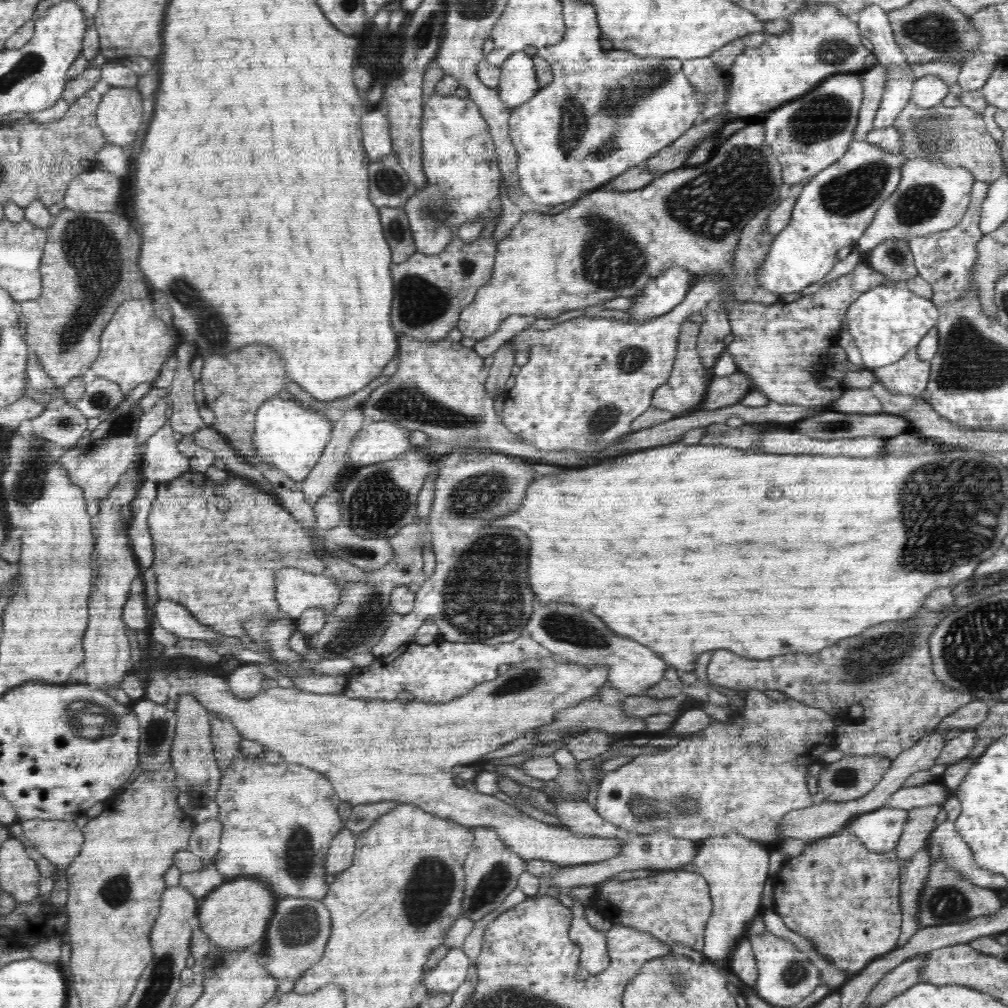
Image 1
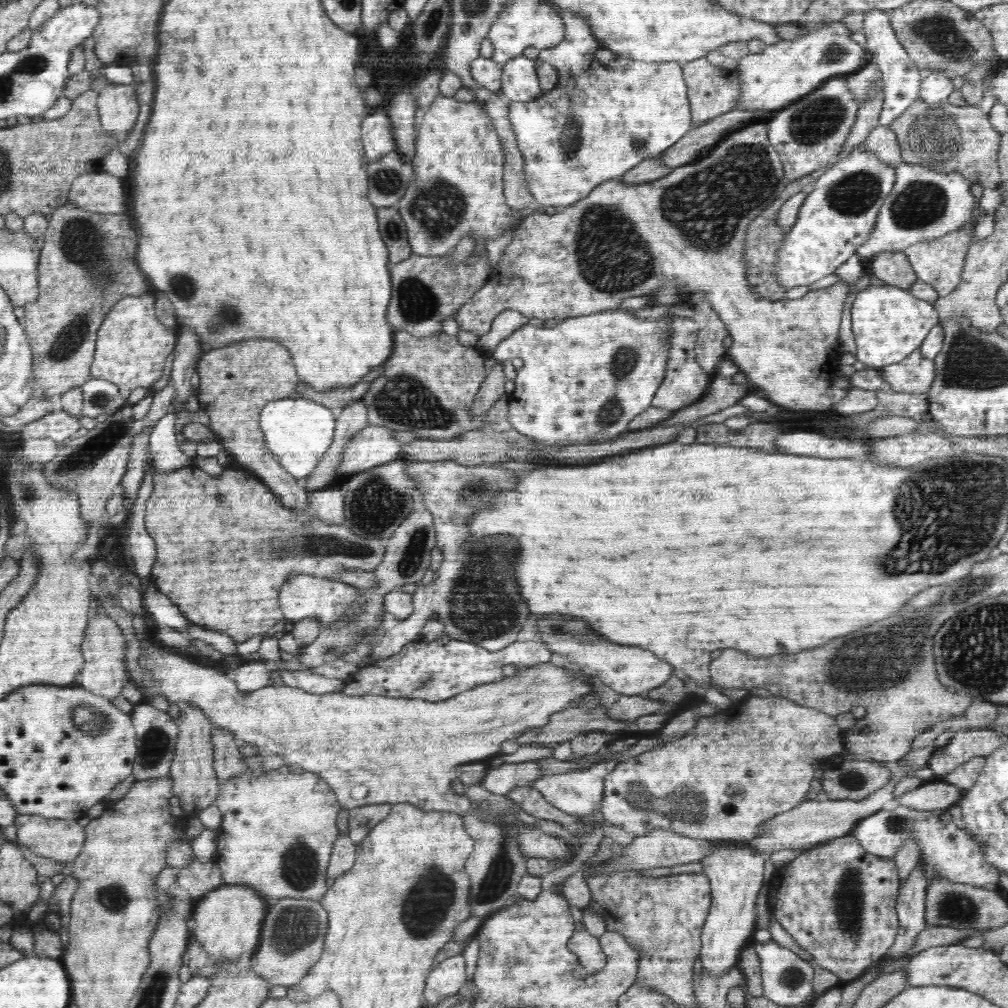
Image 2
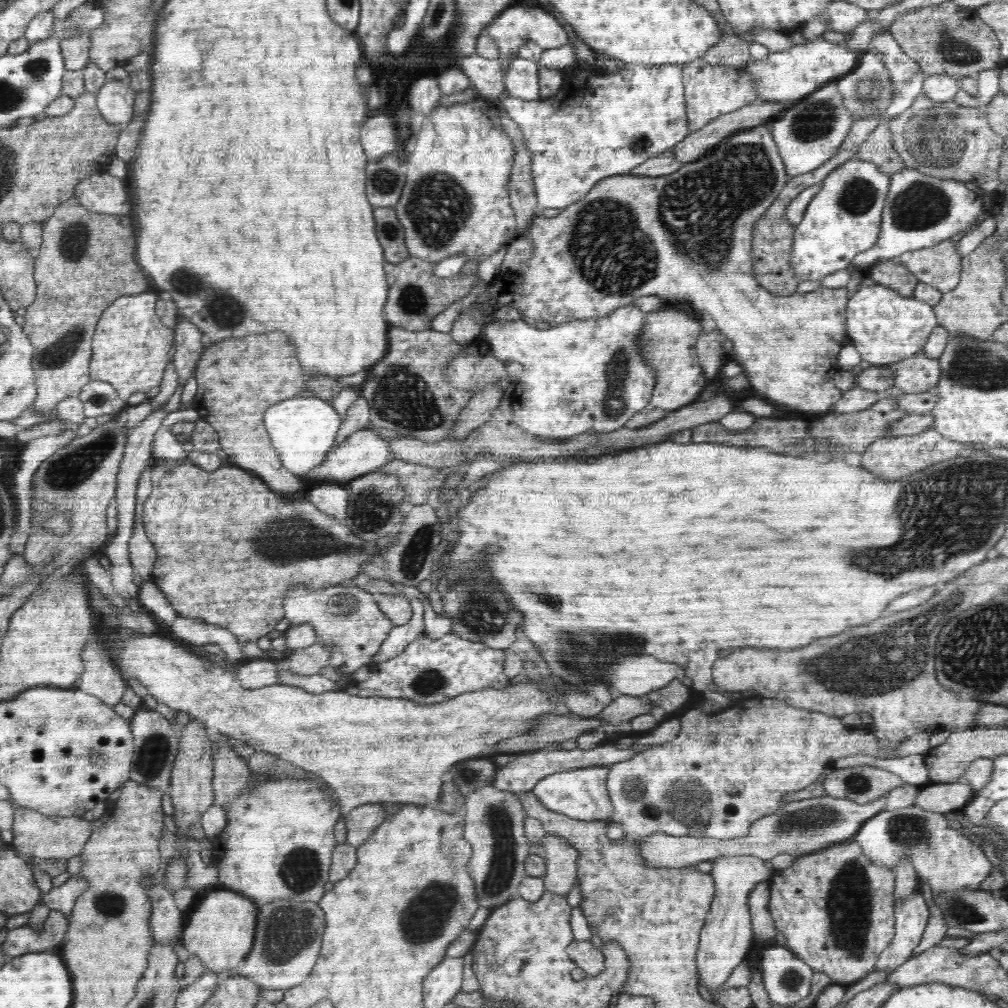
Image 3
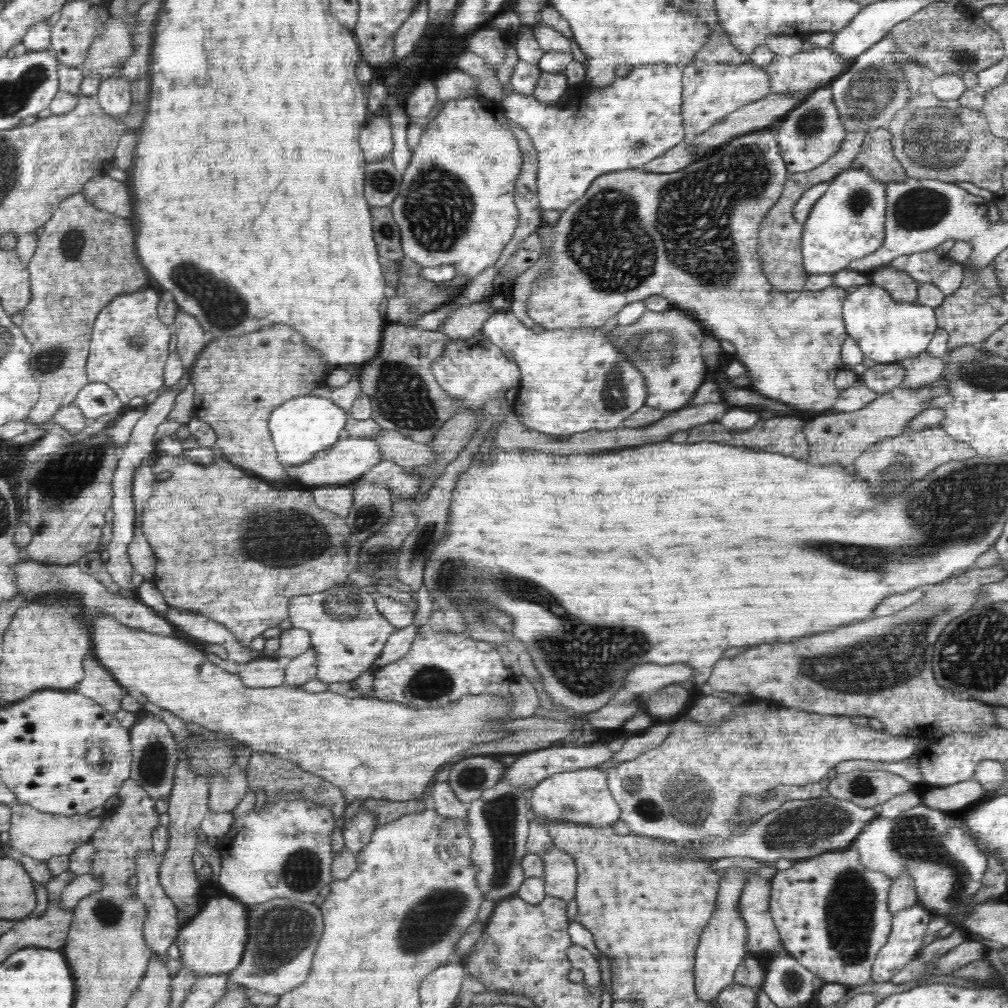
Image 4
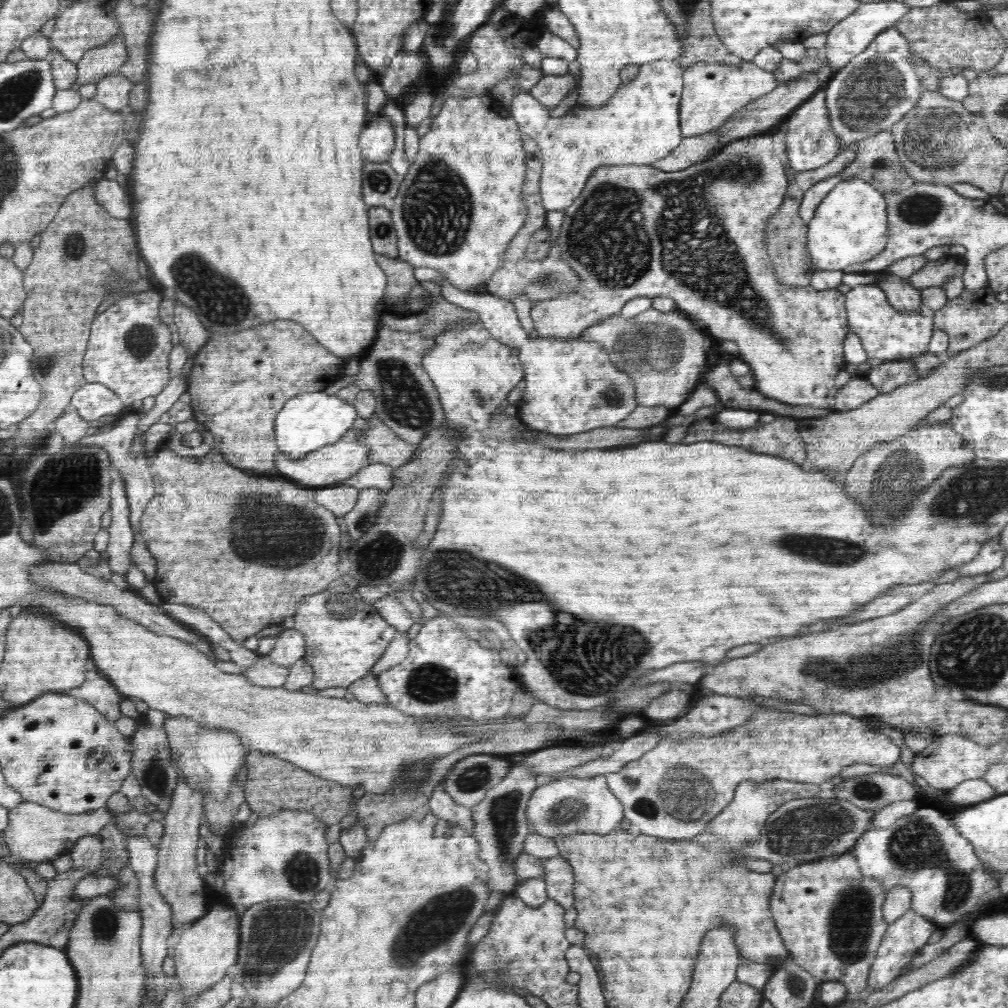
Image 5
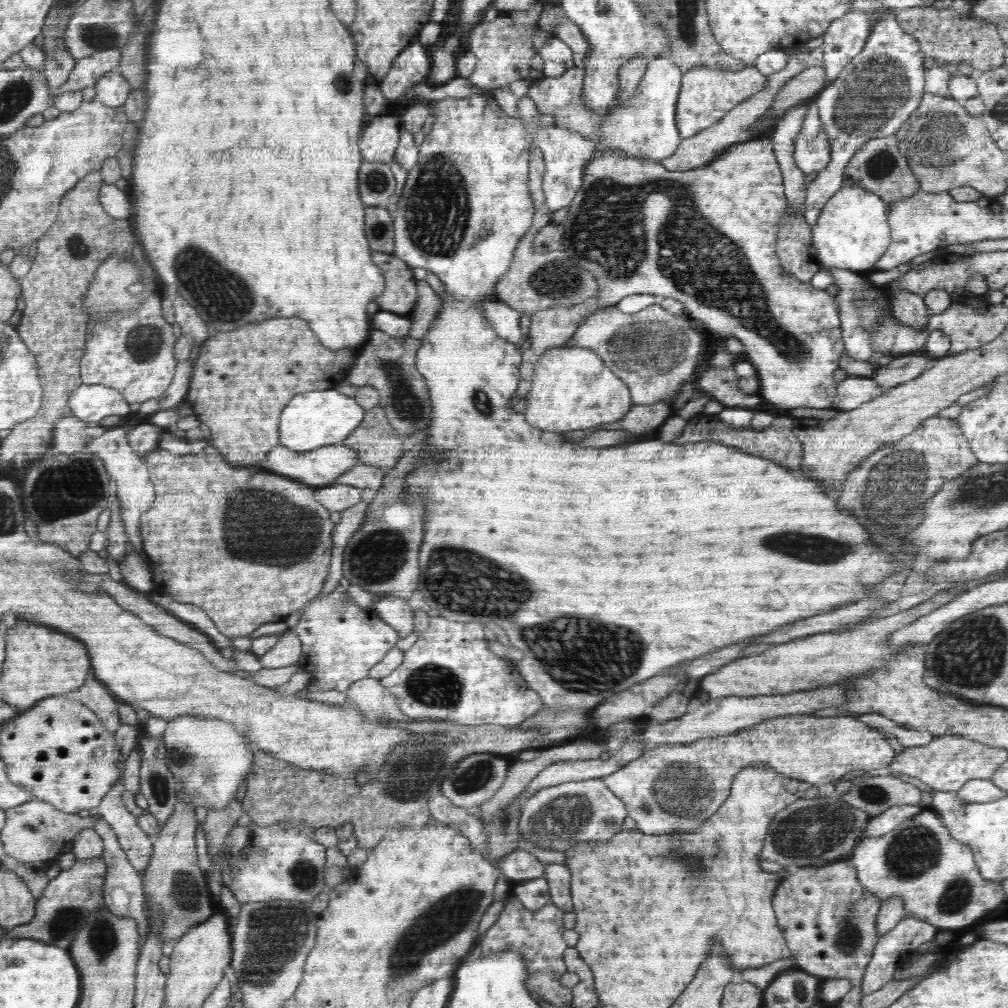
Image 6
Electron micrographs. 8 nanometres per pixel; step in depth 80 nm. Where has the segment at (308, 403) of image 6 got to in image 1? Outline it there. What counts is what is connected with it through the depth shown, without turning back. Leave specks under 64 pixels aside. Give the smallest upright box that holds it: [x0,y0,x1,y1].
[252,396,333,481]

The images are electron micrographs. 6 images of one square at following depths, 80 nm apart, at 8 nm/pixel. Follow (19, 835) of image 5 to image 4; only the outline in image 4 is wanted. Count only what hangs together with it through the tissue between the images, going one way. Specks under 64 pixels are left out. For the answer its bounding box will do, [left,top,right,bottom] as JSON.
[8,801,104,860]

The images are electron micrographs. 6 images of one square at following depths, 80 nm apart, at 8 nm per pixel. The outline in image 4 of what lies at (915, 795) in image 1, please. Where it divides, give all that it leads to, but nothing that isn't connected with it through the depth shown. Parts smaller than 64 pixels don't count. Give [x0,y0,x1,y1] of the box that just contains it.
[921,779,987,813]

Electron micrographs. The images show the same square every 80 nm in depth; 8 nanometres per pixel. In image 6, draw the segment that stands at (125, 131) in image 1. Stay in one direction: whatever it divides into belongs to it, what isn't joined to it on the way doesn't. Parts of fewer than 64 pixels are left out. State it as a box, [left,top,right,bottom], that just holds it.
[94,70,132,107]

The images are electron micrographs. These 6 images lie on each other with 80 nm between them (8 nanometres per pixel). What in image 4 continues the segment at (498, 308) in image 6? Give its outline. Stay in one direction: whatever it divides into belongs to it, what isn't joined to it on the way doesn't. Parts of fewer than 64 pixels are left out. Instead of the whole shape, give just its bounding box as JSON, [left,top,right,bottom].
[482,296,646,436]

